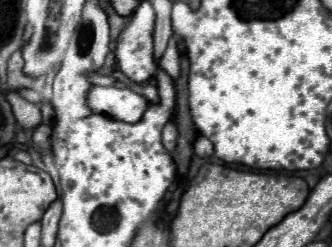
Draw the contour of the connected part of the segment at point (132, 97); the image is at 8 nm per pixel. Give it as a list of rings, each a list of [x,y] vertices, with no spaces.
[[[92,86],[88,90],[88,106],[94,112],[112,116],[124,122],[136,122],[144,114],[148,100],[130,88],[116,88],[116,86]]]

